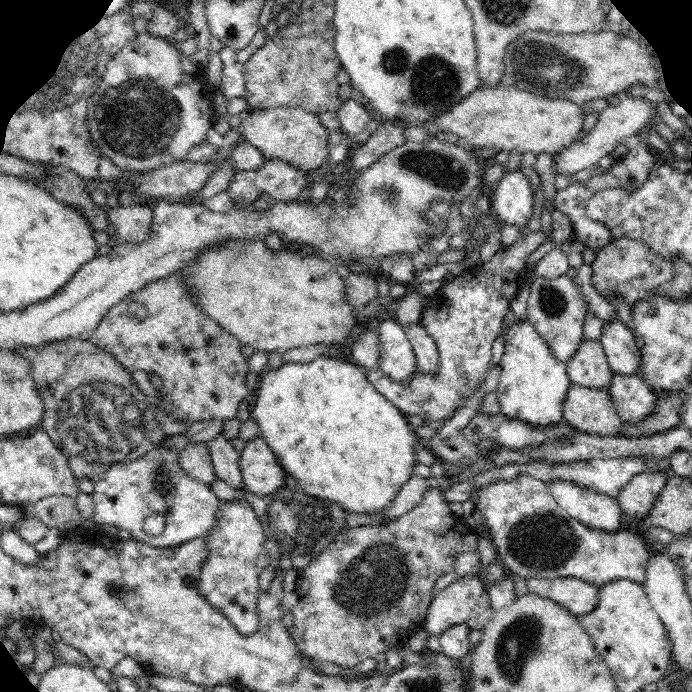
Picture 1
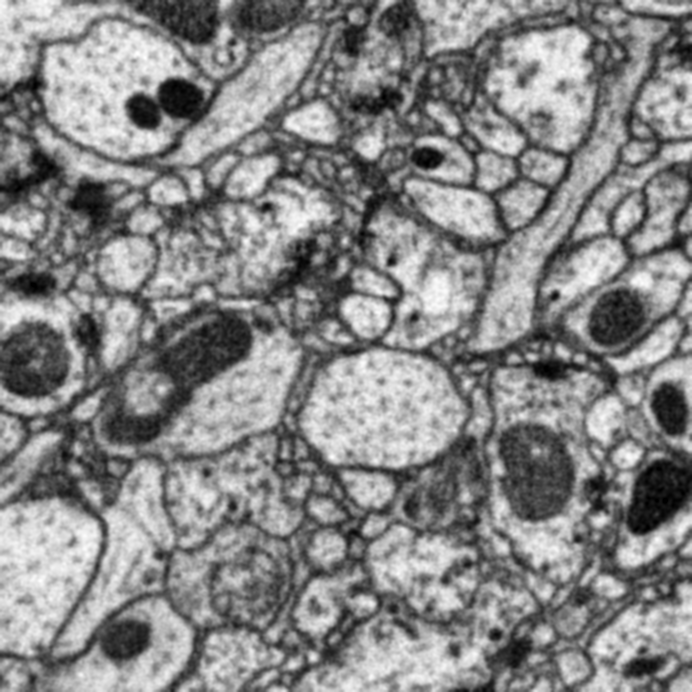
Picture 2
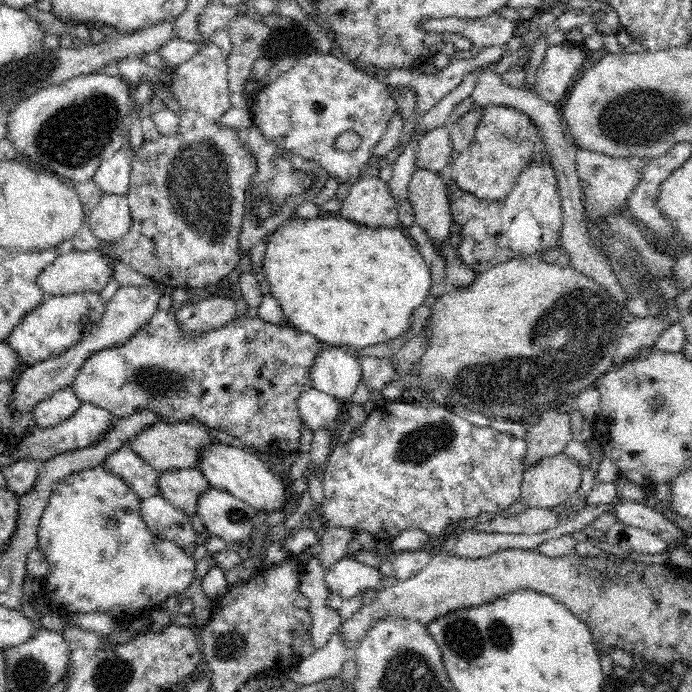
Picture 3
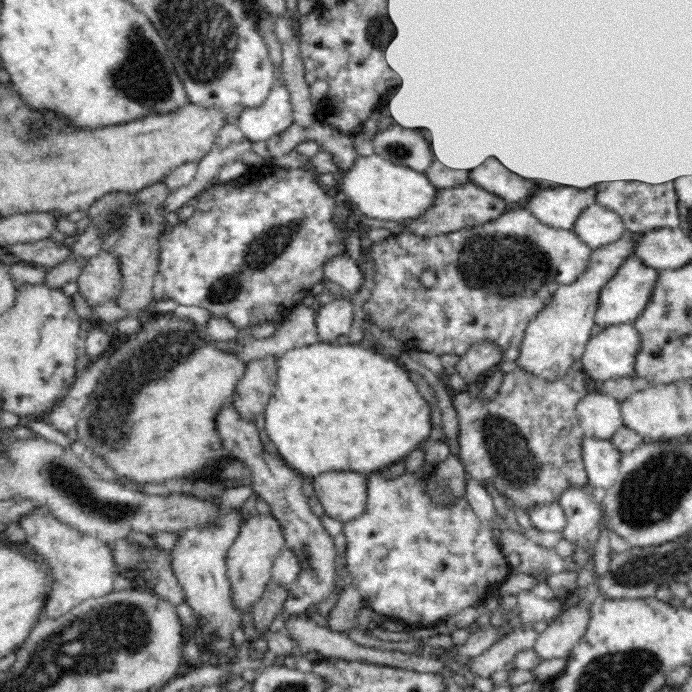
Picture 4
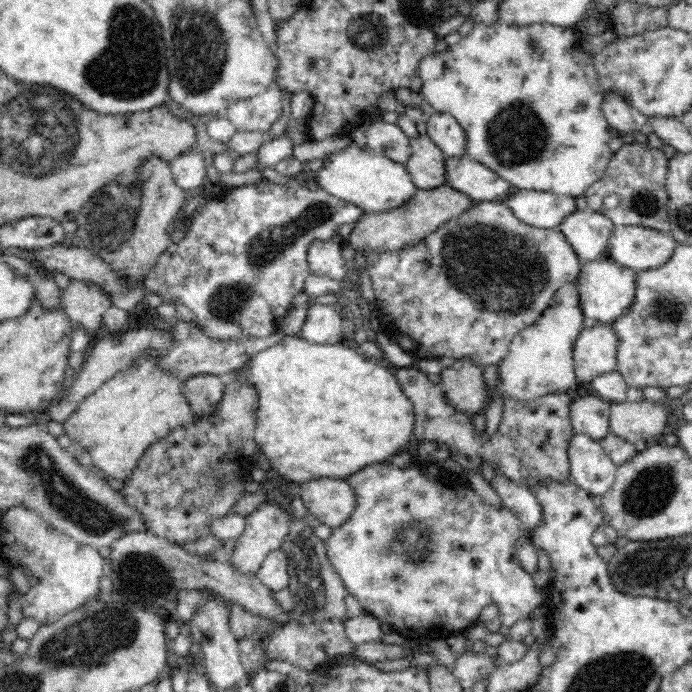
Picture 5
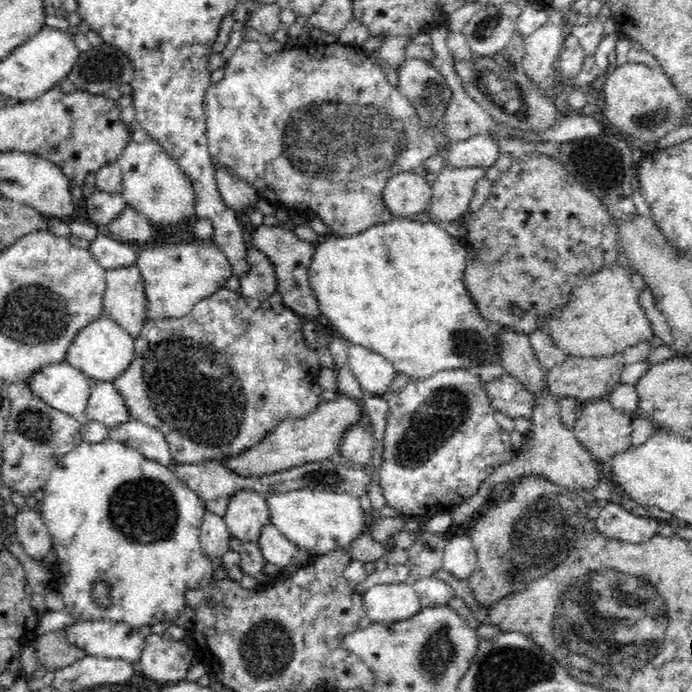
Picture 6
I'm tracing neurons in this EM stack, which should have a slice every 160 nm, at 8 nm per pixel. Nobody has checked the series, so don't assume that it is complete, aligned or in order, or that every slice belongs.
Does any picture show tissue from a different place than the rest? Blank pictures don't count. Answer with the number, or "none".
none

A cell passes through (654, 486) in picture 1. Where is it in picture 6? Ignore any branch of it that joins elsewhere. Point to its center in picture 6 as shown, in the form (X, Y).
(104, 404)

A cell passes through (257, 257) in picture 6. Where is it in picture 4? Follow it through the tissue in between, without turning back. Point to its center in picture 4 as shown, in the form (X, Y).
(485, 355)

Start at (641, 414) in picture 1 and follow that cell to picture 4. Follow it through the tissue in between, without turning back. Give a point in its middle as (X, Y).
(486, 171)

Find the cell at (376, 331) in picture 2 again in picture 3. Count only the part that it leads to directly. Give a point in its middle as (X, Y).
(335, 371)

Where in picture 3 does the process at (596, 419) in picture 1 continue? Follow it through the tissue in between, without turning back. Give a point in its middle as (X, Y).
(164, 446)

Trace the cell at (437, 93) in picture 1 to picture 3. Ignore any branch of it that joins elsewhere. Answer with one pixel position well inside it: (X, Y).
(527, 669)

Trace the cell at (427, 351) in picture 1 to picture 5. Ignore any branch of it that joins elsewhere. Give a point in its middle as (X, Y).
(324, 257)

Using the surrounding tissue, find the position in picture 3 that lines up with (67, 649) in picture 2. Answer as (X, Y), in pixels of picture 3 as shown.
(688, 117)

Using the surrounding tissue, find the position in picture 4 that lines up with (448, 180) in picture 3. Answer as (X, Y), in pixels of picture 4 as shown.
(286, 531)

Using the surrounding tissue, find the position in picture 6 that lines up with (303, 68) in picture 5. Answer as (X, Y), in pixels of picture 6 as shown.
(328, 627)

